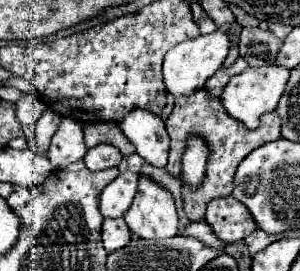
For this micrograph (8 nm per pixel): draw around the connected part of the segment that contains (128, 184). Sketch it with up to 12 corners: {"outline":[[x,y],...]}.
{"outline":[[119,174],[101,194],[101,214],[121,218],[133,204],[139,176]]}

